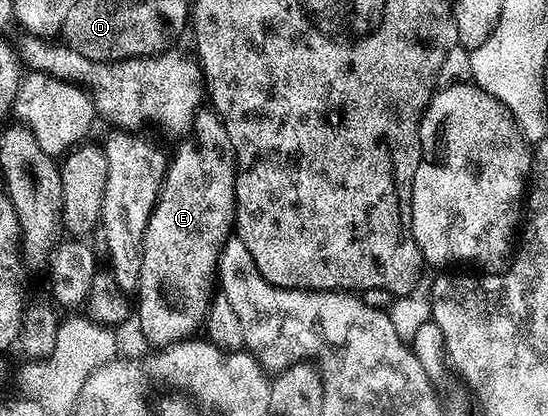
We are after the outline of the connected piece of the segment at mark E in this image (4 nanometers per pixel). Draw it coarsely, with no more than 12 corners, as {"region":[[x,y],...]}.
{"region":[[198,112],[141,244],[135,319],[188,341],[235,229],[227,127]]}

